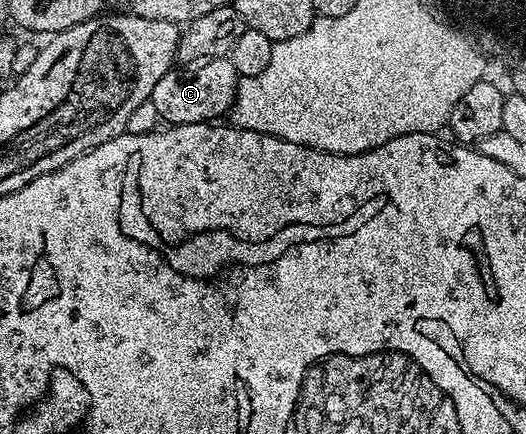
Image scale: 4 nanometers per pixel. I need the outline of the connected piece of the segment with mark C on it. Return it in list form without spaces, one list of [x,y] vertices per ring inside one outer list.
[[[226,56],[223,58],[206,58],[192,68],[174,68],[169,70],[155,84],[149,101],[155,104],[155,112],[162,123],[171,126],[212,123],[220,114],[228,115],[237,96],[239,75],[235,64]]]

